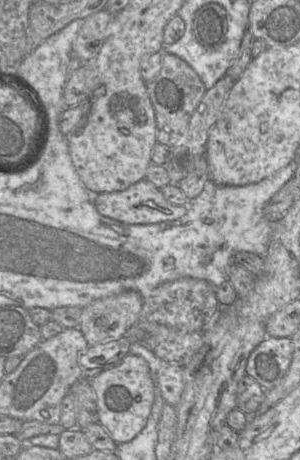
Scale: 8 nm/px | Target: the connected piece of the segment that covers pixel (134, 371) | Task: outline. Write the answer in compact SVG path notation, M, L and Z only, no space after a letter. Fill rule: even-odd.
M128 354L118 365L101 372L90 381L97 395L99 423L117 444L134 439L145 427L155 399L153 380L146 360Z

